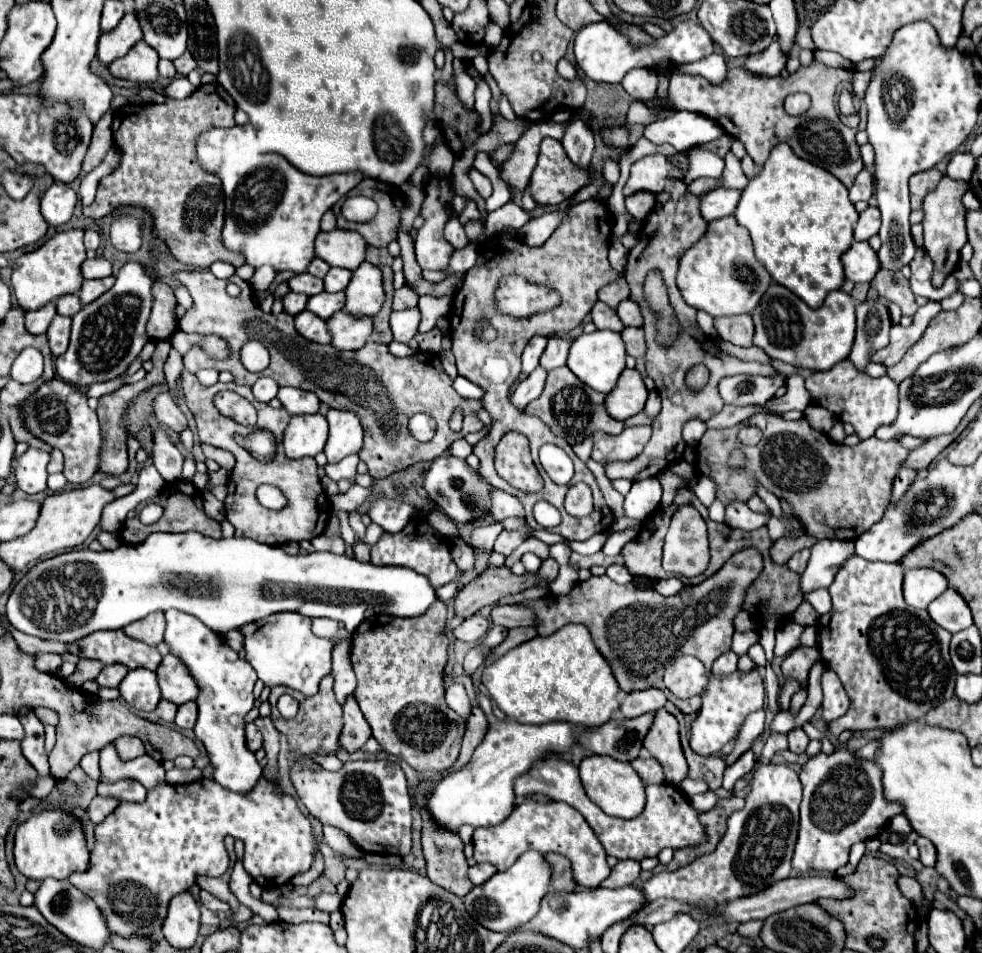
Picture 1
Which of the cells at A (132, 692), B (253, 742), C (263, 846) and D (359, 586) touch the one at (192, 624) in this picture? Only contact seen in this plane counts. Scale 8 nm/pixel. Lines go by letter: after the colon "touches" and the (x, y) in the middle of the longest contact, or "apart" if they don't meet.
A: apart
B: touches (246, 740)
C: touches (236, 791)
D: touches (197, 618)

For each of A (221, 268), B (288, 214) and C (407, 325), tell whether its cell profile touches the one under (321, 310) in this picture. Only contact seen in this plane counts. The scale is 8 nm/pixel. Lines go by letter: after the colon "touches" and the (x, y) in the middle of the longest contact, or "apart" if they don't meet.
A: apart
B: apart
C: apart

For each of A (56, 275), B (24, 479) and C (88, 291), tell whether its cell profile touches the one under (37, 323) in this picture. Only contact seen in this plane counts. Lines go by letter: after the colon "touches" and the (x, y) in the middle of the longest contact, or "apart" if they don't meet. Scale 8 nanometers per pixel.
A: touches (40, 307)
B: apart
C: apart

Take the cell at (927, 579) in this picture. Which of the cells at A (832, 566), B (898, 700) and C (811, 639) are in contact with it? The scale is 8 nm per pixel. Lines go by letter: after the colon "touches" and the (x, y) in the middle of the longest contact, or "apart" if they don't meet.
A: apart
B: touches (904, 598)
C: apart

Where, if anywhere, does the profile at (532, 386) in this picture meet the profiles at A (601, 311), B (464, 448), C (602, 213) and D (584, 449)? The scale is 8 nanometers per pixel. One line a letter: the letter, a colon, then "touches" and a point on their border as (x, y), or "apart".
A: apart
B: apart
C: touches (513, 402)
D: apart

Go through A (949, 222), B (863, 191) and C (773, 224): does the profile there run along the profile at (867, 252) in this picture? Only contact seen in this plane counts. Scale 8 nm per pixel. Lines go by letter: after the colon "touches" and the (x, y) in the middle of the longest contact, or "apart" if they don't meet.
A: apart
B: apart
C: touches (842, 262)

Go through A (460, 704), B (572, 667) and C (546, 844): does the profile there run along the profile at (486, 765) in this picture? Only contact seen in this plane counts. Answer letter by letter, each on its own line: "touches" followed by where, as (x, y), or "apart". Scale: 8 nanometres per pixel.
A: apart
B: touches (546, 723)
C: touches (497, 823)

